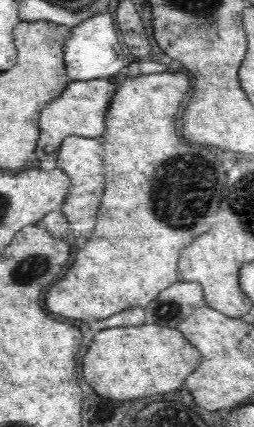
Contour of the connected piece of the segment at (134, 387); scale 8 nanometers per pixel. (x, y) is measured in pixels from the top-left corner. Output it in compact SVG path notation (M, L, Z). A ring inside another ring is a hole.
M155 324L109 328L95 336L83 358L85 382L103 398L129 400L151 394L169 394L183 386L185 378L197 370L199 350L185 342L183 334L173 328Z

